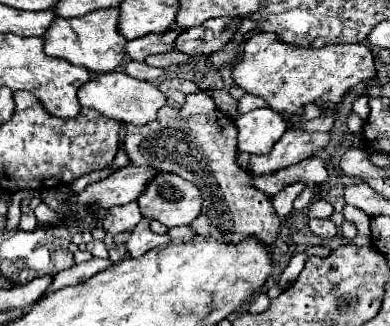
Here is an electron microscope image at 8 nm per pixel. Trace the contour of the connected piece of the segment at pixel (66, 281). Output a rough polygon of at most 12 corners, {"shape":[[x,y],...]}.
{"shape":[[97,259],[73,265],[55,275],[49,291],[87,281],[113,265]]}

